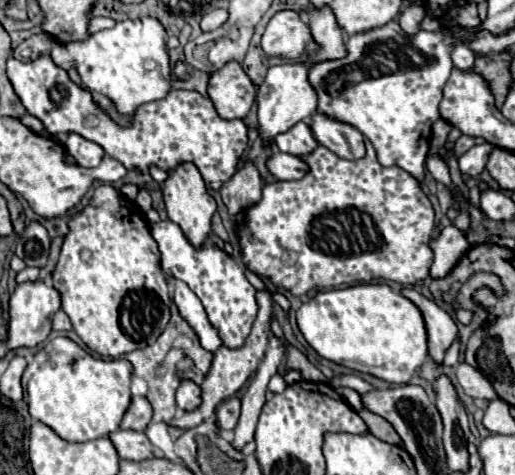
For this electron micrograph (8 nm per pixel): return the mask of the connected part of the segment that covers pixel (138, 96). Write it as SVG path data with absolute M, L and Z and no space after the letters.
M145 17L137 21L121 21L111 29L97 31L83 41L57 43L51 51L51 59L61 69L77 69L81 83L109 97L115 109L133 117L141 103L163 99L171 87L171 65L165 47L165 29L159 21Z

